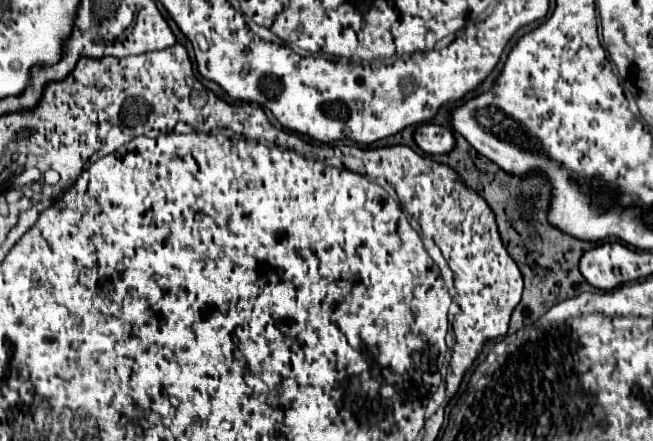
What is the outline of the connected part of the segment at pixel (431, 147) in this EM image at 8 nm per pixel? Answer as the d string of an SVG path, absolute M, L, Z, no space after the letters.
M422 124L414 130L414 142L426 154L444 154L452 150L454 136L448 128L436 124Z

